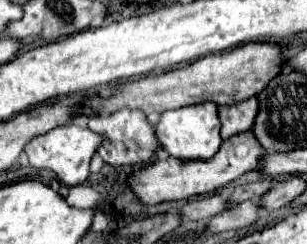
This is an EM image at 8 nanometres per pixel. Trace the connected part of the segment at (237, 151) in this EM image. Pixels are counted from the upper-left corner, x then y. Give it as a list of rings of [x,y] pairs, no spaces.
[[[253,131],[247,133],[239,133],[231,139],[225,139],[221,149],[207,161],[199,163],[179,163],[179,159],[171,159],[167,157],[165,161],[155,161],[153,165],[133,173],[129,177],[129,185],[133,189],[133,193],[149,205],[161,203],[161,201],[177,201],[177,199],[187,199],[193,195],[205,195],[205,193],[213,193],[217,189],[221,189],[223,185],[239,179],[243,173],[253,171],[259,167],[259,159],[263,159],[265,151],[263,145],[255,139]]]

